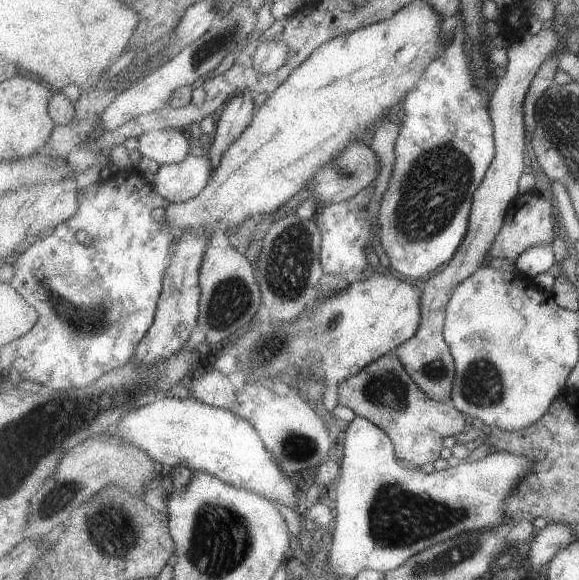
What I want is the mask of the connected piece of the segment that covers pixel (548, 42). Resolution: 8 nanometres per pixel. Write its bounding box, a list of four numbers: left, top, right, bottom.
[397,28,559,402]

